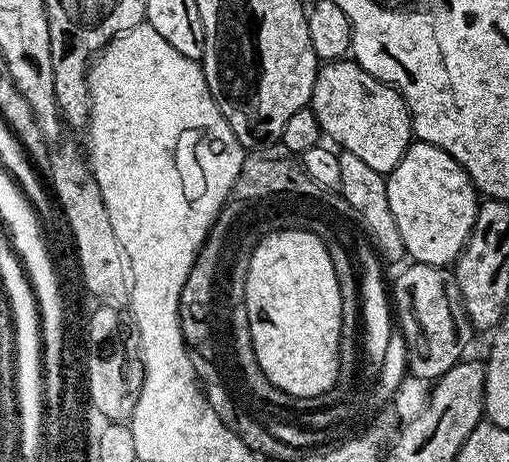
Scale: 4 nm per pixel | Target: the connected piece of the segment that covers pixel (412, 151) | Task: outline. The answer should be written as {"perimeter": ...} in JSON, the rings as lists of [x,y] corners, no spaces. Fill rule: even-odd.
{"perimeter":[[[415,140],[386,177],[388,204],[411,262],[453,266],[474,226],[480,194],[470,177],[440,147]]]}

